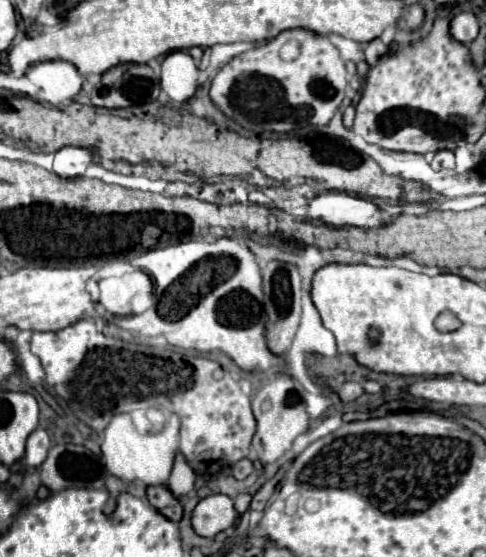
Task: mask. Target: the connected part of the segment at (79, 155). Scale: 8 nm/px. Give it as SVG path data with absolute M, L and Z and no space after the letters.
M62 147L54 157L54 173L60 177L80 177L94 163L94 151L82 147Z

